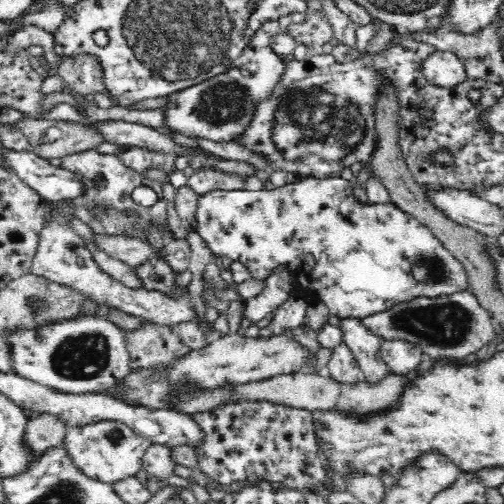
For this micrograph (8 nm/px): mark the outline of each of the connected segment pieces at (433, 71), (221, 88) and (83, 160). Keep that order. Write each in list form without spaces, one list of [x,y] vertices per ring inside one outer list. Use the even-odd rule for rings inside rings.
[[[436,52],[425,62],[426,78],[432,84],[443,87],[454,87],[466,82],[467,68],[457,54],[451,52]]]
[[[277,21],[264,24],[264,26],[262,26],[262,29],[256,32],[256,35],[254,36],[254,39],[249,43],[249,46],[246,47],[244,51],[242,51],[242,54],[237,58],[233,66],[228,68],[226,72],[216,75],[215,77],[212,77],[211,79],[209,79],[208,81],[205,81],[204,83],[195,84],[194,86],[191,86],[190,88],[186,88],[186,90],[180,91],[179,93],[176,93],[175,95],[173,95],[171,97],[170,102],[174,106],[170,105],[168,107],[167,111],[165,112],[165,117],[164,117],[164,112],[162,112],[162,110],[146,110],[146,112],[144,112],[144,110],[132,110],[132,109],[128,110],[128,108],[121,108],[121,107],[100,108],[100,106],[98,106],[98,104],[93,100],[90,100],[88,102],[89,103],[88,111],[83,112],[83,114],[87,114],[87,112],[91,112],[92,122],[96,122],[95,124],[107,123],[108,121],[126,121],[126,122],[131,122],[131,123],[145,124],[146,126],[153,126],[154,128],[167,128],[169,132],[172,132],[174,134],[180,133],[180,136],[182,136],[182,134],[189,136],[190,140],[192,140],[192,142],[196,142],[196,144],[198,144],[198,140],[200,140],[200,137],[210,138],[210,140],[234,141],[234,138],[236,138],[236,136],[238,136],[238,134],[240,134],[240,132],[242,132],[242,130],[246,128],[246,124],[250,122],[250,118],[252,118],[252,112],[254,112],[255,110],[257,101],[261,100],[262,98],[268,97],[269,93],[271,92],[272,86],[274,86],[274,84],[276,84],[276,80],[278,80],[278,78],[282,76],[285,62],[282,59],[280,59],[280,57],[278,57],[278,55],[274,53],[274,50],[272,49],[272,42],[274,38],[276,38],[278,34],[282,34],[282,32],[283,30],[280,29],[279,23]]]
[[[90,149],[84,152],[76,152],[61,156],[60,166],[69,168],[74,172],[79,172],[89,184],[89,191],[86,196],[82,197],[87,204],[112,204],[116,208],[136,208],[141,209],[132,199],[132,192],[138,186],[148,186],[153,188],[157,194],[157,201],[152,206],[140,210],[142,216],[164,220],[166,218],[166,198],[162,193],[162,186],[159,181],[150,180],[144,177],[142,172],[138,172],[131,166],[123,163],[119,154],[102,154],[97,149]]]

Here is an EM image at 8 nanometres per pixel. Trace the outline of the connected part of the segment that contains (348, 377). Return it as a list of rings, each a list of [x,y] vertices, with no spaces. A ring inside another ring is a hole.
[[[344,342],[332,348],[331,358],[327,364],[331,377],[338,382],[354,384],[366,380],[366,376],[357,361],[357,357]]]

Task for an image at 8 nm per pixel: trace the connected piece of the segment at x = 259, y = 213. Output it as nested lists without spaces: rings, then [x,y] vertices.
[[[340,177],[340,178],[331,178],[331,179],[315,179],[315,178],[305,178],[305,179],[300,179],[300,178],[296,178],[296,179],[292,179],[292,180],[291,180],[291,181],[288,181],[288,183],[287,183],[287,184],[286,184],[286,185],[284,185],[284,186],[283,186],[283,187],[278,187],[278,188],[277,188],[277,189],[272,189],[272,190],[268,190],[268,189],[265,189],[265,188],[264,188],[264,189],[262,189],[262,190],[242,190],[242,189],[214,189],[214,190],[212,190],[212,192],[207,192],[207,193],[204,193],[204,194],[203,194],[203,195],[200,195],[200,200],[199,200],[199,205],[198,205],[198,212],[197,212],[197,219],[198,219],[198,228],[197,228],[197,233],[198,233],[198,234],[199,234],[199,236],[200,236],[200,237],[201,237],[201,238],[202,238],[202,239],[203,239],[203,240],[204,240],[204,241],[205,241],[205,242],[206,242],[206,243],[207,243],[207,244],[208,244],[208,247],[210,247],[210,249],[212,249],[212,250],[213,250],[213,251],[214,251],[214,252],[215,252],[215,254],[216,254],[216,255],[220,255],[220,256],[224,256],[224,257],[227,257],[227,258],[229,258],[229,259],[231,259],[231,260],[232,260],[232,261],[235,261],[235,260],[238,260],[238,261],[240,261],[240,262],[242,262],[242,263],[243,263],[243,264],[244,264],[244,265],[245,265],[245,266],[246,266],[246,268],[247,268],[247,269],[248,269],[248,270],[249,270],[249,272],[250,272],[250,273],[251,273],[251,276],[252,276],[252,277],[254,277],[254,278],[259,278],[259,279],[260,279],[260,280],[265,280],[265,278],[266,278],[266,277],[267,277],[267,276],[268,276],[268,274],[270,274],[270,272],[272,272],[272,271],[273,271],[273,270],[274,270],[274,268],[276,268],[276,267],[282,267],[282,266],[284,266],[284,267],[286,267],[286,268],[287,268],[287,269],[288,269],[288,270],[289,270],[289,271],[290,271],[290,274],[292,274],[292,276],[293,276],[293,277],[295,277],[295,280],[297,280],[297,282],[299,282],[299,284],[301,284],[301,288],[300,288],[300,290],[298,290],[298,291],[297,291],[297,292],[296,292],[296,293],[295,293],[295,295],[297,295],[297,296],[300,296],[300,297],[301,297],[301,298],[307,298],[307,299],[308,299],[308,300],[311,300],[311,299],[312,299],[312,298],[316,298],[316,297],[319,297],[319,298],[321,298],[321,300],[323,300],[323,301],[324,301],[324,302],[325,302],[325,304],[327,304],[327,305],[328,305],[328,306],[329,306],[329,312],[331,312],[331,313],[332,313],[332,314],[335,314],[335,315],[336,315],[336,316],[339,316],[339,317],[340,317],[340,318],[342,318],[342,316],[358,316],[358,317],[361,317],[361,318],[366,318],[366,317],[369,317],[369,316],[372,316],[372,315],[373,315],[373,314],[378,314],[378,313],[381,313],[381,312],[386,312],[386,311],[387,311],[387,310],[390,310],[390,309],[393,309],[393,308],[394,308],[394,307],[397,307],[397,306],[398,306],[398,305],[399,305],[399,304],[402,304],[402,303],[405,303],[405,302],[410,302],[410,301],[411,301],[411,300],[414,300],[414,299],[425,299],[425,298],[428,298],[428,299],[435,299],[435,298],[440,298],[440,297],[447,297],[447,296],[450,296],[450,295],[453,295],[453,294],[456,294],[456,293],[472,293],[472,297],[474,297],[474,296],[473,296],[473,292],[471,292],[471,284],[470,284],[470,281],[469,281],[469,273],[468,273],[468,272],[466,272],[466,269],[465,269],[465,265],[464,265],[464,264],[462,264],[462,263],[461,263],[461,261],[460,261],[460,260],[458,260],[458,259],[457,259],[457,256],[454,256],[454,255],[453,255],[453,253],[452,253],[452,252],[450,252],[450,249],[446,249],[446,246],[444,246],[444,244],[443,244],[443,243],[442,243],[442,242],[441,242],[441,241],[440,241],[440,240],[439,240],[439,239],[438,239],[438,238],[437,238],[437,237],[436,237],[436,236],[434,236],[434,233],[433,233],[433,232],[432,232],[432,231],[431,231],[431,230],[430,230],[430,229],[429,229],[429,228],[428,228],[428,227],[427,227],[427,226],[426,226],[426,225],[425,225],[425,224],[422,224],[422,223],[421,223],[421,222],[418,222],[418,220],[416,220],[416,219],[415,219],[415,218],[414,218],[414,217],[413,217],[413,216],[412,216],[412,215],[411,215],[411,214],[408,214],[408,213],[407,213],[407,212],[404,212],[404,211],[403,211],[403,210],[400,210],[400,209],[399,209],[399,208],[398,208],[398,207],[397,207],[397,206],[395,206],[395,205],[390,205],[390,204],[387,204],[387,205],[384,205],[384,206],[382,206],[382,205],[378,205],[378,204],[375,204],[375,205],[372,205],[372,204],[370,204],[370,203],[369,203],[369,204],[365,204],[365,205],[364,205],[364,204],[361,204],[361,203],[359,203],[359,202],[358,202],[358,201],[357,201],[357,200],[356,200],[356,198],[355,198],[355,197],[354,197],[354,194],[353,194],[353,193],[352,193],[352,189],[353,189],[353,184],[352,184],[352,182],[351,182],[351,181],[349,181],[349,180],[346,180],[346,179],[344,179],[344,178],[342,178],[342,177]]]

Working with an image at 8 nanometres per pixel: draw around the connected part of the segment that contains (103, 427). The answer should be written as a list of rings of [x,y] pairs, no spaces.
[[[112,418],[67,429],[65,442],[74,465],[80,471],[84,471],[92,479],[112,485],[118,484],[120,480],[136,477],[144,469],[144,458],[148,450],[156,446],[152,438],[140,437],[125,422]]]

